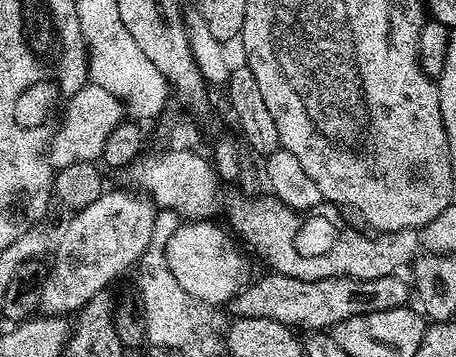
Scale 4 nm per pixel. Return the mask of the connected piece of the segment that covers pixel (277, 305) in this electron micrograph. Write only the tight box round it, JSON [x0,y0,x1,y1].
[230,272,410,331]

